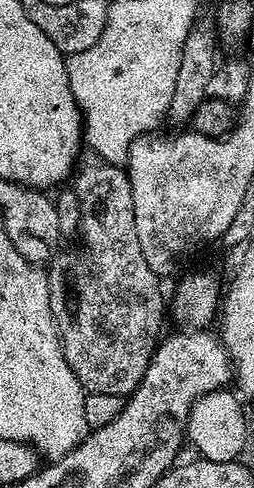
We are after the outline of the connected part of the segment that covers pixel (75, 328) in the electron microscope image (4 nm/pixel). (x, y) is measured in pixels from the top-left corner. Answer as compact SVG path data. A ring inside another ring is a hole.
M91 160L88 166L80 165L73 178L73 189L80 204L80 224L78 233L83 236L83 250L60 249L50 262L46 263L45 273L49 284L49 308L53 312L55 327L59 329L59 342L63 345L63 355L73 368L73 372L79 377L79 383L83 385L84 391L95 394L123 394L130 396L141 384L145 372L149 368L151 358L161 341L159 329L163 326L163 308L165 312L165 302L163 306L163 290L159 287L160 275L145 264L145 252L141 252L141 244L137 240L137 220L133 220L133 188L131 181L123 166L114 166L102 160Z

